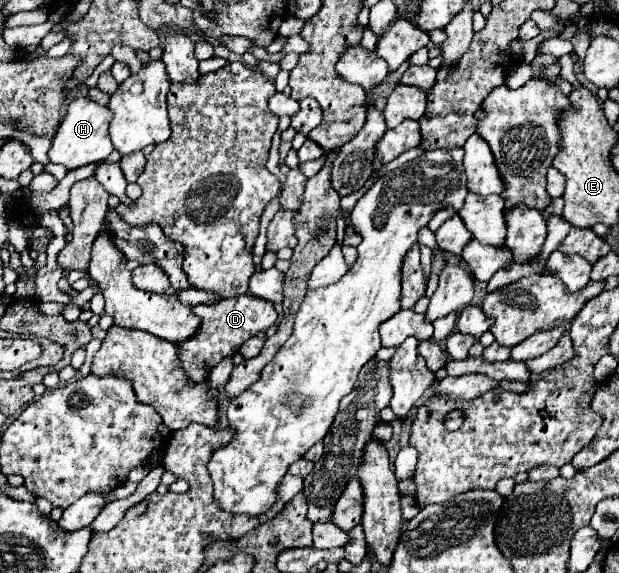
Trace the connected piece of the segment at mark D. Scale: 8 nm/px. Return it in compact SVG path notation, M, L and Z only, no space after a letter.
M251 293L221 299L215 305L195 305L193 311L197 313L197 317L201 317L199 335L187 339L185 343L179 343L183 367L193 383L203 381L207 371L211 371L223 357L235 355L239 345L243 345L249 337L269 329L277 321L277 311L275 311L273 303L263 301Z

